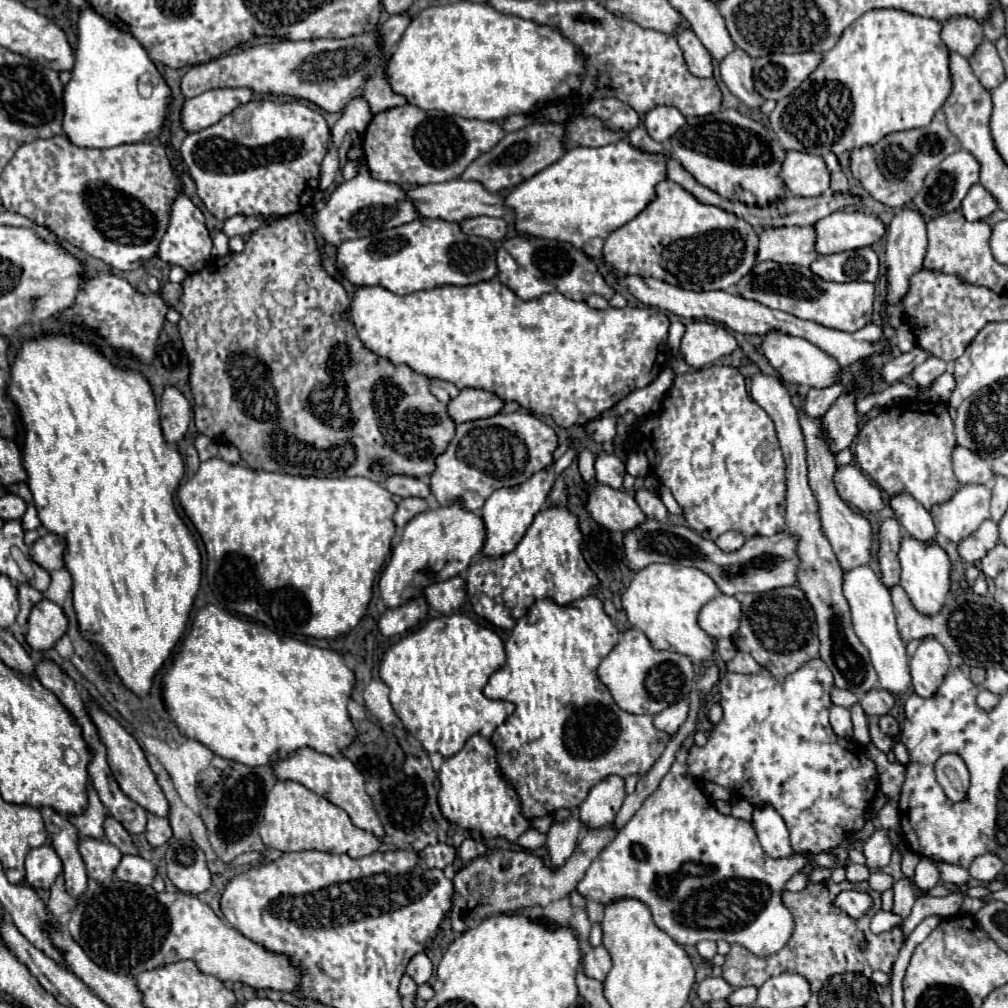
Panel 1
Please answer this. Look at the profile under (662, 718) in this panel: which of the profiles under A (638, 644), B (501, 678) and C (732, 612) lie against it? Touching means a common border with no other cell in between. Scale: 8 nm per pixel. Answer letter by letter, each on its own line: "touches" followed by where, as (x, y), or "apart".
A: touches (670, 704)
B: touches (659, 728)
C: apart

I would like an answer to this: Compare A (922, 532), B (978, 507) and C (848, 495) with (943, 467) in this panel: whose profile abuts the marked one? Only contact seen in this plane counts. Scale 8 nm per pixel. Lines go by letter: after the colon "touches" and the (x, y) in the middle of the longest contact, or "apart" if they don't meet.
A: touches (913, 498)
B: touches (946, 500)
C: touches (863, 471)

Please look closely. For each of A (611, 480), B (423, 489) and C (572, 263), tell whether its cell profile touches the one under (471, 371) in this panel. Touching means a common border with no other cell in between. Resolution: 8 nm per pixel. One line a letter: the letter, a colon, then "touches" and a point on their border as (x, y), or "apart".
A: apart
B: apart
C: touches (537, 297)

